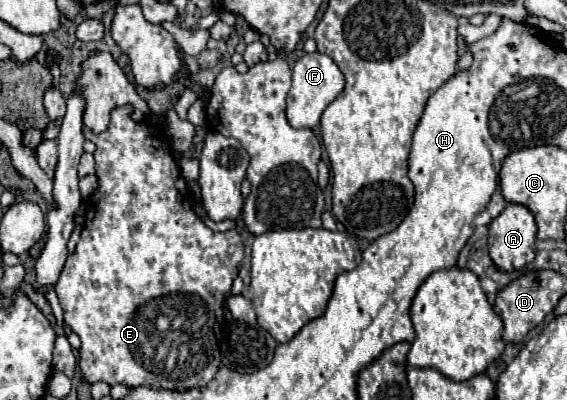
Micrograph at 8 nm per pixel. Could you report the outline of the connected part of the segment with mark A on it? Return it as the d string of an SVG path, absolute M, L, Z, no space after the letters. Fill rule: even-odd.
M510 202L502 214L498 218L494 218L488 226L490 234L488 234L488 250L490 250L490 258L494 260L494 264L500 270L520 270L526 264L530 264L536 256L536 222L534 222L534 214L522 206L522 204L514 204Z

